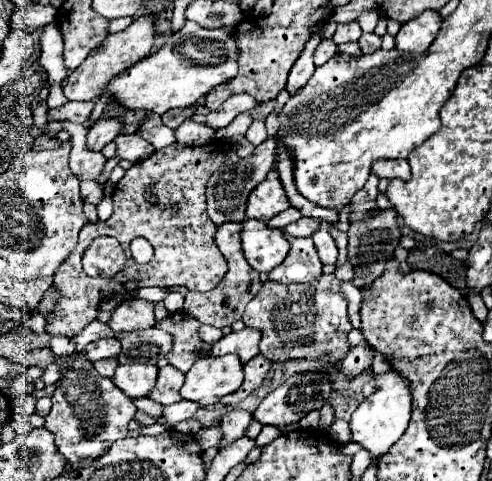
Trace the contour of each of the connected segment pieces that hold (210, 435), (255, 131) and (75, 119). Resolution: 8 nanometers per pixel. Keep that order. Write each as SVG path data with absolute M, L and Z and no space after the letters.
M204 427L204 429L200 429L198 431L198 435L196 435L196 441L198 441L198 445L202 447L202 449L208 449L208 447L216 447L218 443L220 443L220 437L222 433L220 433L220 429L218 427Z
M252 121L252 125L248 127L248 133L246 133L246 139L248 139L254 147L258 147L266 137L268 137L268 135L266 135L264 123L262 123L262 121Z
M68 101L68 103L66 103L64 107L60 107L58 111L50 111L50 117L52 117L54 121L66 119L66 121L72 121L72 123L88 123L90 113L92 113L92 107L94 107L92 101L88 101L88 103Z

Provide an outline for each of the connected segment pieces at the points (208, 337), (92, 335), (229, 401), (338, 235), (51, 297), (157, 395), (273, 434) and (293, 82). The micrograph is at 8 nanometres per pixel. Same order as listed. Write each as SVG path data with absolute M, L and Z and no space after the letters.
M202 325L200 327L200 339L206 343L216 343L222 337L222 331L212 327L212 325Z
M94 319L76 337L72 337L72 341L76 343L76 351L82 351L88 343L96 341L98 337L110 337L110 335L116 335L116 333L112 333L112 329L106 323Z
M256 355L252 361L248 361L244 365L244 383L242 383L242 387L232 395L222 397L220 403L232 407L232 405L238 405L240 401L244 401L254 389L258 389L264 383L264 379L270 371L270 365L272 365L272 361L268 361L264 355Z
M332 225L330 226L330 232L339 249L338 250L339 255L335 265L342 265L347 260L347 244L348 244L347 234L338 231Z
M48 289L46 293L44 293L44 297L42 297L42 301L40 301L40 305L38 305L38 313L42 313L44 317L46 317L46 313L48 313L48 309L54 305L54 301L56 301L56 289Z
M166 365L166 367L160 367L160 373L158 373L158 385L150 391L150 399L162 403L162 405L172 405L176 401L180 401L180 387L184 383L184 373L178 371L176 367L172 365Z
M272 425L263 426L260 434L256 438L256 446L264 447L280 436L280 431Z
M316 33L314 37L310 37L310 41L308 41L308 45L304 47L304 53L296 59L296 63L292 65L292 69L290 69L290 75L288 75L288 83L286 83L286 89L288 89L288 93L294 93L298 87L302 87L308 79L310 79L310 75L314 73L314 63L312 63L312 53L314 53L314 49L316 49L316 45L322 41L322 37L320 37L320 33Z

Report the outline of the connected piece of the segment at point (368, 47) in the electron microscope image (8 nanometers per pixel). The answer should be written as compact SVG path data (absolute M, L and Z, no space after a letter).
M362 33L362 37L358 39L358 45L362 53L374 53L376 49L380 49L380 37L376 33Z

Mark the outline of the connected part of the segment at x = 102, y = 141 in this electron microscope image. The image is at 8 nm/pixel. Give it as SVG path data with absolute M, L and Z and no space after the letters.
M116 117L96 121L96 125L92 125L90 131L88 131L88 147L100 151L106 143L110 143L120 133L122 125L124 123L120 119L116 119Z

